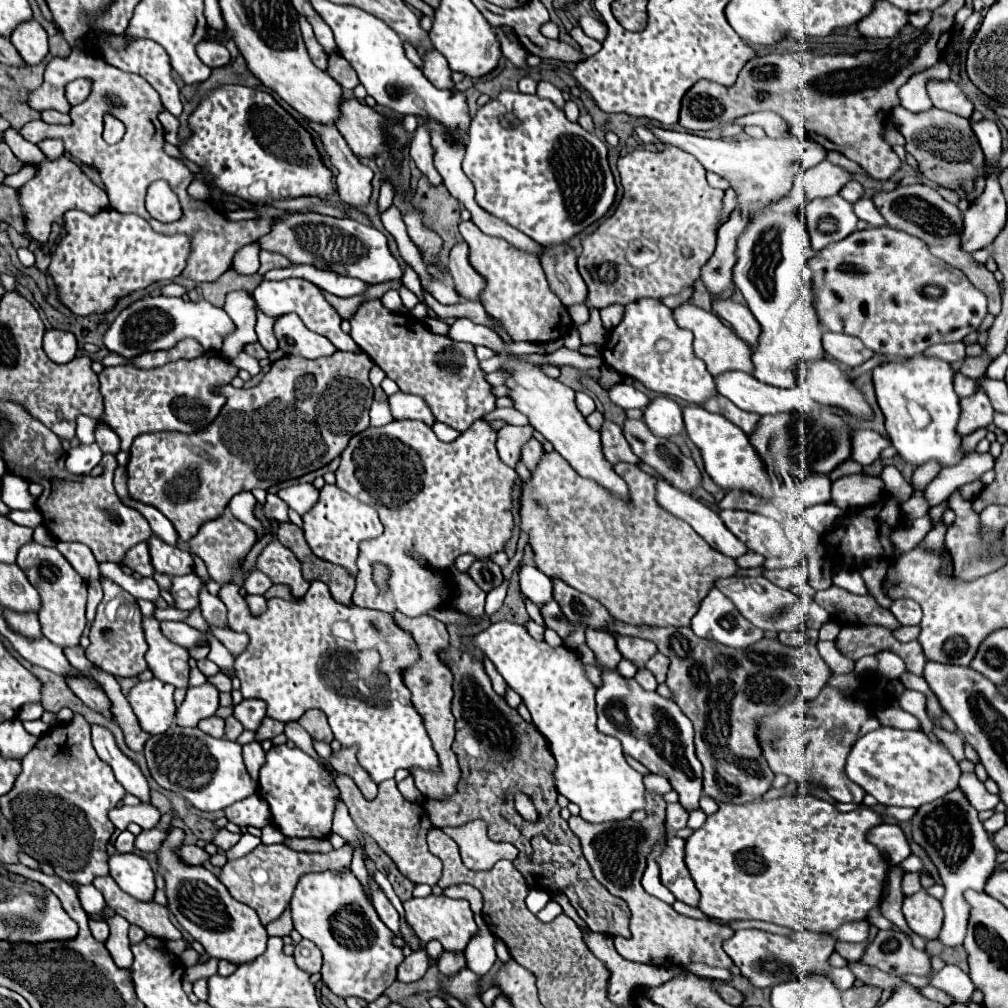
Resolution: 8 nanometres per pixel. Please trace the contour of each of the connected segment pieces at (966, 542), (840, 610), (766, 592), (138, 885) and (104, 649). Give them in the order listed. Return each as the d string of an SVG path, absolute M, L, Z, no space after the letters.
M959 489L951 493L951 497L949 497L949 509L953 509L955 515L957 515L955 523L947 529L947 537L945 537L945 545L951 551L953 559L955 559L955 579L957 581L973 581L977 577L983 577L985 573L991 573L991 571L1003 567L1005 565L1005 557L1003 555L999 555L993 561L981 561L979 559L983 551L999 551L1001 539L997 543L993 543L989 549L981 545L981 539L979 539L979 515L971 509L971 501L965 499Z
M829 587L815 595L815 601L829 613L837 625L883 625L893 630L899 627L889 609L883 609L871 595L853 595L841 587Z
M727 577L719 579L715 587L725 593L741 611L741 615L751 621L759 629L769 629L769 631L793 631L799 627L803 615L807 615L807 605L801 603L795 593L781 589L767 581L765 577Z
M115 853L109 859L111 877L115 883L139 901L153 901L155 877L147 859L135 853Z
M103 579L101 585L103 585L103 591L105 591L105 597L97 607L97 617L95 617L95 621L91 625L91 633L89 633L91 645L85 649L85 655L89 657L89 661L93 665L97 665L99 669L103 669L103 671L107 671L115 677L135 677L135 675L139 675L141 671L147 669L147 661L145 661L147 643L145 643L145 637L143 637L143 629L141 629L141 611L139 609L135 611L135 617L131 619L131 623L125 623L123 627L115 627L115 623L111 623L103 613L105 603L111 601L113 597L123 597L129 603L135 603L135 599L127 591L123 591L119 585L111 583L109 579Z

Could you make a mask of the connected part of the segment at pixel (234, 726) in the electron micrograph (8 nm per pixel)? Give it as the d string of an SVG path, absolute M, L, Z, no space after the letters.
M231 715L231 717L227 717L227 727L225 727L225 739L237 739L239 735L243 733L243 725Z

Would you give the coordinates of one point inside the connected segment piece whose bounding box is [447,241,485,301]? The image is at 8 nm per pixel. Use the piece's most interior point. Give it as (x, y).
(468, 284)

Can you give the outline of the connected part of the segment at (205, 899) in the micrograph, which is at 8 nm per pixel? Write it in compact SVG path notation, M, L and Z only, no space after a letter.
M169 829L169 837L159 849L159 865L167 869L165 883L167 883L167 899L169 911L177 917L181 927L203 945L205 953L215 959L225 959L233 965L243 965L255 961L265 952L269 938L265 927L261 925L257 913L247 907L245 903L235 901L227 887L207 869L203 867L189 867L179 861L175 855L175 847L183 843L181 829Z

